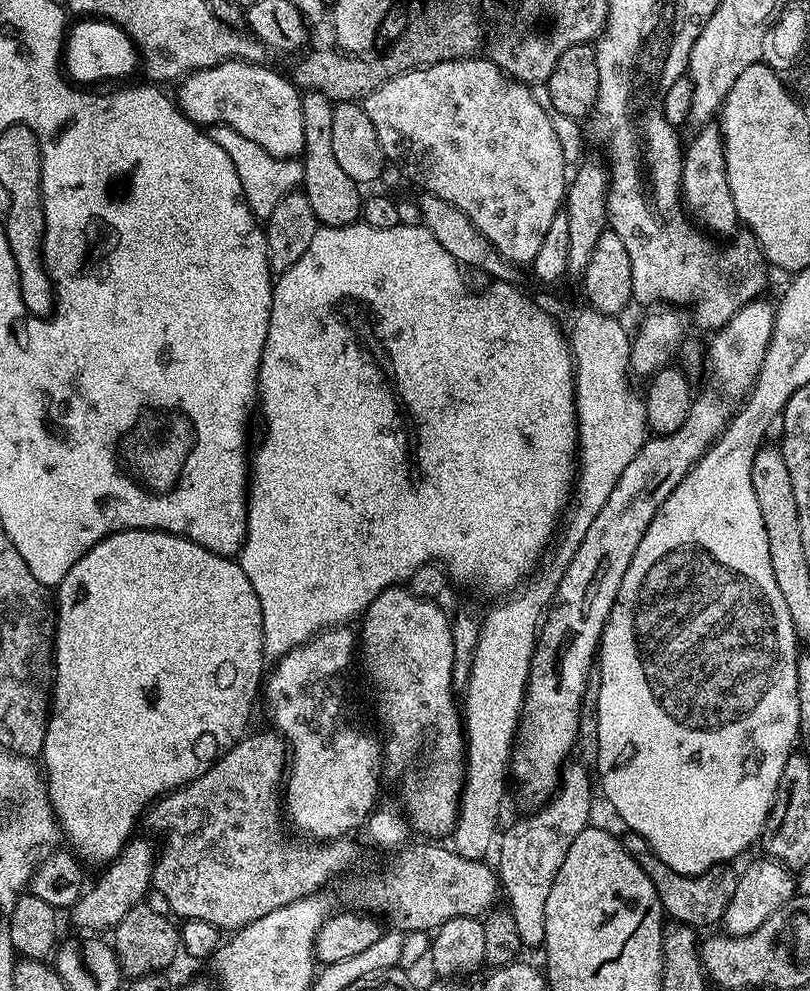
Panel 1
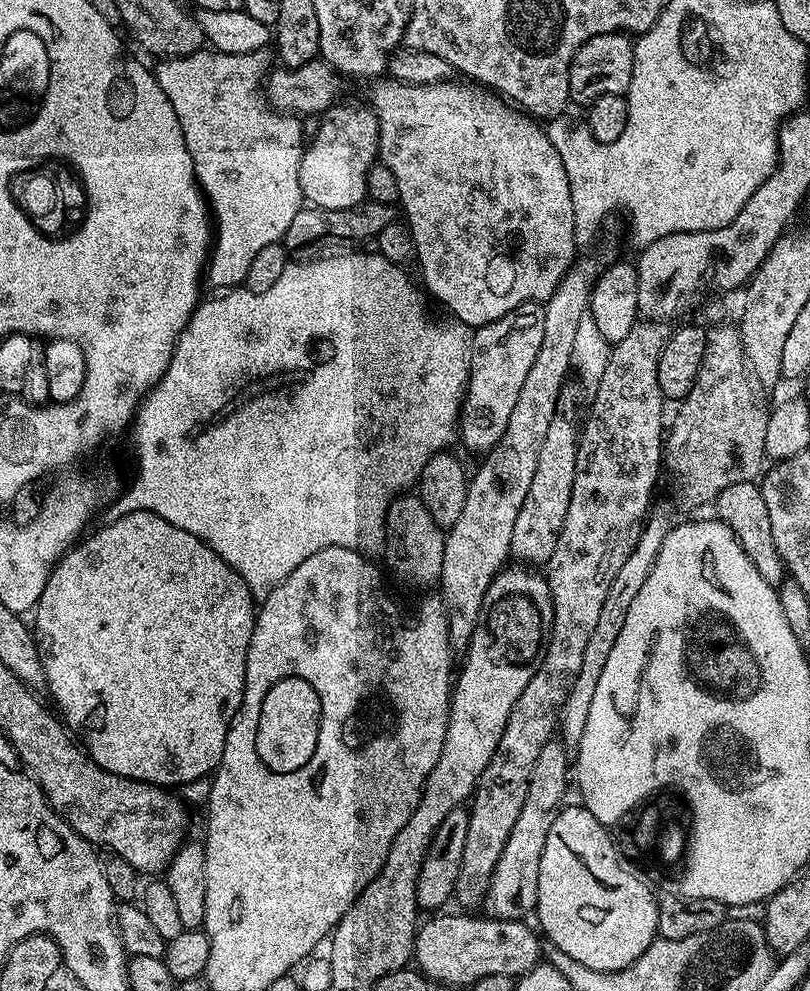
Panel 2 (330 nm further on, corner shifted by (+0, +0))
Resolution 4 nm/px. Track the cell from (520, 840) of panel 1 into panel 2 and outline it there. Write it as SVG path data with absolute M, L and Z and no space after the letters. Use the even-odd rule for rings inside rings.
M653 513L640 529L638 542L634 550L630 550L630 558L622 562L618 574L614 574L614 583L610 585L610 594L606 594L606 602L602 605L598 622L594 631L590 634L590 642L586 646L582 666L578 670L578 679L574 686L570 686L570 694L566 702L560 707L560 718L558 721L558 736L565 745L575 746L582 742L582 730L586 730L586 714L590 714L590 702L594 698L594 686L598 686L598 677L602 675L602 669L606 666L606 657L618 642L618 634L622 634L622 625L626 622L626 614L634 602L638 590L646 583L646 577L658 558L658 550L662 550L662 542L672 527L671 521L664 514Z

